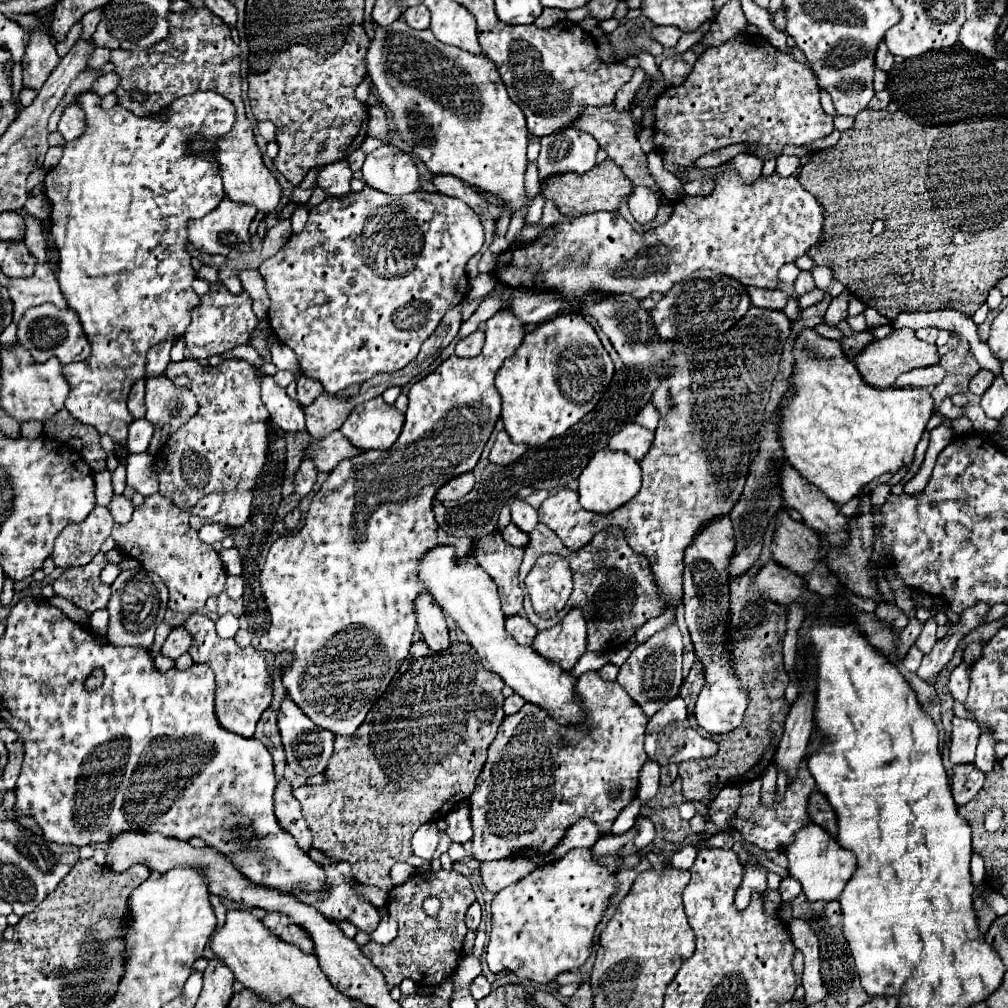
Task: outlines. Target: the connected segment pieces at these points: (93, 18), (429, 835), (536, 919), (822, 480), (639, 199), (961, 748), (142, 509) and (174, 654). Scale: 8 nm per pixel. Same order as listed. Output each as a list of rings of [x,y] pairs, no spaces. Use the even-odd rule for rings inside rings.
[[[94,9],[92,13],[86,13],[84,17],[82,17],[82,37],[84,39],[92,39],[92,33],[94,33],[94,29],[96,29],[96,25],[100,23],[100,17],[102,17],[102,9]]]
[[[424,823],[412,837],[412,853],[426,861],[432,859],[438,845],[438,827],[436,823]]]
[[[572,849],[572,851],[568,851],[566,857],[562,857],[560,861],[550,861],[548,865],[540,865],[534,873],[530,873],[530,875],[524,877],[524,879],[520,879],[516,885],[510,885],[510,887],[502,889],[500,893],[494,895],[494,901],[492,901],[492,933],[490,933],[490,941],[488,941],[488,945],[486,945],[486,963],[488,963],[488,969],[490,969],[494,975],[498,975],[498,973],[502,973],[502,971],[512,971],[512,973],[516,973],[516,975],[520,977],[520,981],[550,983],[550,981],[554,981],[554,979],[558,977],[558,973],[562,973],[562,971],[572,971],[572,969],[582,967],[582,965],[586,963],[586,959],[590,957],[590,949],[592,949],[592,945],[594,945],[594,931],[596,931],[596,925],[600,923],[600,917],[602,917],[604,909],[608,909],[610,899],[618,893],[618,885],[620,885],[620,883],[618,883],[616,875],[614,875],[608,867],[604,867],[598,859],[594,859],[592,853],[590,853],[590,849]],[[592,909],[602,909],[602,911],[598,911],[596,915],[592,915]]]
[[[804,329],[794,345],[794,357],[796,357],[796,365],[794,365],[794,375],[790,377],[790,383],[796,387],[796,393],[786,393],[786,399],[788,399],[788,405],[784,403],[782,409],[780,409],[780,421],[778,421],[778,427],[780,427],[780,441],[784,445],[784,451],[786,451],[786,457],[788,457],[788,463],[812,485],[816,485],[818,489],[822,489],[834,503],[838,505],[844,505],[848,503],[850,499],[858,497],[860,491],[876,477],[884,475],[884,473],[898,473],[900,469],[910,469],[912,467],[912,461],[914,461],[914,451],[916,451],[916,445],[934,413],[934,399],[930,395],[928,389],[874,389],[870,385],[866,385],[858,373],[858,369],[846,359],[846,355],[842,353],[840,349],[840,343],[836,341],[830,341],[830,339],[824,339],[820,337],[814,329]]]
[[[636,187],[632,197],[628,199],[628,207],[630,207],[634,221],[644,225],[656,217],[660,201],[658,201],[656,193],[652,193],[648,187]]]
[[[952,719],[952,743],[950,743],[950,761],[954,765],[960,763],[974,763],[974,753],[976,753],[976,743],[980,737],[980,727],[976,721]]]
[[[154,493],[134,509],[130,523],[114,525],[112,529],[112,537],[126,557],[140,561],[146,571],[162,577],[170,591],[168,607],[186,615],[200,611],[208,597],[220,595],[226,581],[226,569],[220,555],[212,545],[206,545],[198,539],[198,531],[190,527],[188,515],[190,511],[176,507],[160,493]]]
[[[174,627],[162,645],[162,655],[176,661],[182,653],[188,651],[190,645],[192,645],[192,637],[188,635],[188,631],[184,627]]]

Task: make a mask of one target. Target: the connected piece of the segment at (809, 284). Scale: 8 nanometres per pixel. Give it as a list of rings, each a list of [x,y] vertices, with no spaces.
[[[800,271],[800,275],[794,281],[794,287],[796,287],[796,295],[798,297],[804,295],[804,293],[808,293],[808,291],[812,291],[816,285],[814,285],[814,279],[812,279],[810,271]]]

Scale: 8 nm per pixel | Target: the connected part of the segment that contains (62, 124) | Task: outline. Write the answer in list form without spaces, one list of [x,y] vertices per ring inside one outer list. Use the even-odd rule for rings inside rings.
[[[70,105],[66,107],[66,111],[58,121],[58,131],[64,135],[66,141],[72,141],[84,135],[84,125],[86,125],[84,111],[78,105]]]

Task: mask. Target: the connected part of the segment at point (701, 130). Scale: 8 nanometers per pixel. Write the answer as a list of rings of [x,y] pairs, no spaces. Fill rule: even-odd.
[[[736,35],[720,47],[710,47],[696,61],[688,79],[678,87],[668,87],[656,99],[654,105],[654,145],[662,153],[664,169],[680,177],[684,169],[694,167],[696,159],[724,149],[728,145],[744,143],[748,153],[762,157],[762,161],[778,159],[784,145],[808,145],[816,139],[822,139],[832,133],[832,117],[824,113],[820,105],[820,89],[816,85],[814,73],[804,63],[792,59],[770,45],[762,35]]]

